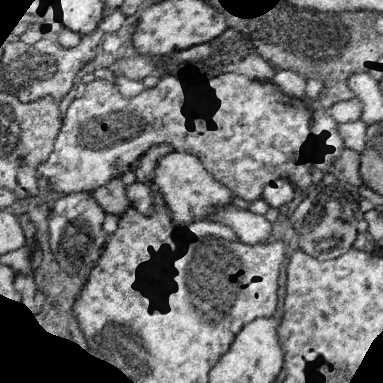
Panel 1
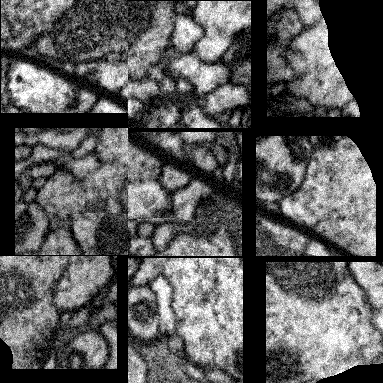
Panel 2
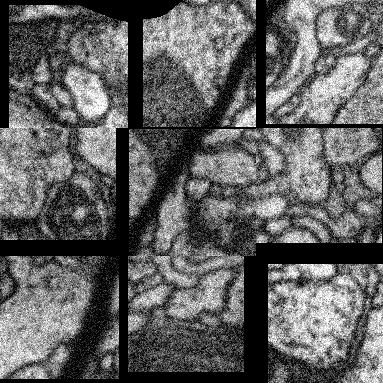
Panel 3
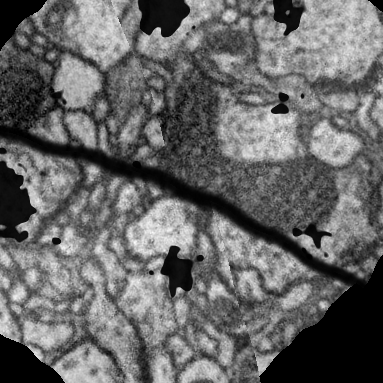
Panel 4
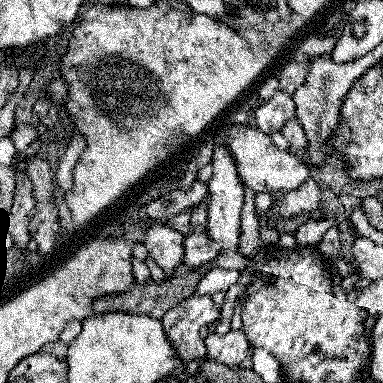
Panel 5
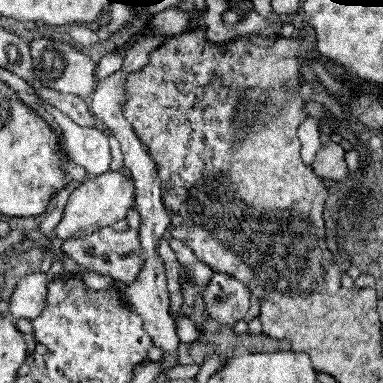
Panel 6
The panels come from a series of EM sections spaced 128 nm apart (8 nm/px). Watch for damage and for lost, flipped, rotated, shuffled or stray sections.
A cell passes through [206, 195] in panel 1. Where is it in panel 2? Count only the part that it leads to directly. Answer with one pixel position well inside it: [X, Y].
[144, 199]

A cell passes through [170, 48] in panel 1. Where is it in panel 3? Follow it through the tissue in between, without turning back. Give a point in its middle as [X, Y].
[310, 322]

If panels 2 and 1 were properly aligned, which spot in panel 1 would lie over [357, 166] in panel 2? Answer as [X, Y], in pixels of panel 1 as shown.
[380, 293]

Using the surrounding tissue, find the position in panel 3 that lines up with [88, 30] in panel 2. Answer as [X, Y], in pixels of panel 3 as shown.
[216, 342]

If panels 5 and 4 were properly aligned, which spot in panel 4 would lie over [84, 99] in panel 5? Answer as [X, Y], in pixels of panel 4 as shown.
[307, 164]

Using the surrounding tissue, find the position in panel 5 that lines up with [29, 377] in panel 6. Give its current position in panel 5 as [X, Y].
[368, 357]

